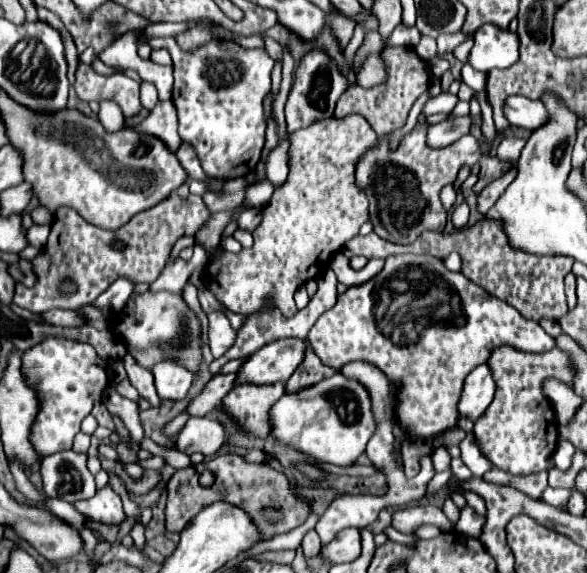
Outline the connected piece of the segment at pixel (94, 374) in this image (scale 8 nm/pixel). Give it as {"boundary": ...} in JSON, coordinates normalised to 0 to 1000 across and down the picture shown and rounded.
{"boundary":[[[80,586],[56,607],[39,614],[39,656],[63,684],[66,719],[53,740],[53,775],[66,796],[83,796],[124,778],[128,757],[138,750],[141,729],[158,705],[172,698],[186,656],[182,632],[175,632],[162,607],[141,597],[114,593],[107,586]]]}

